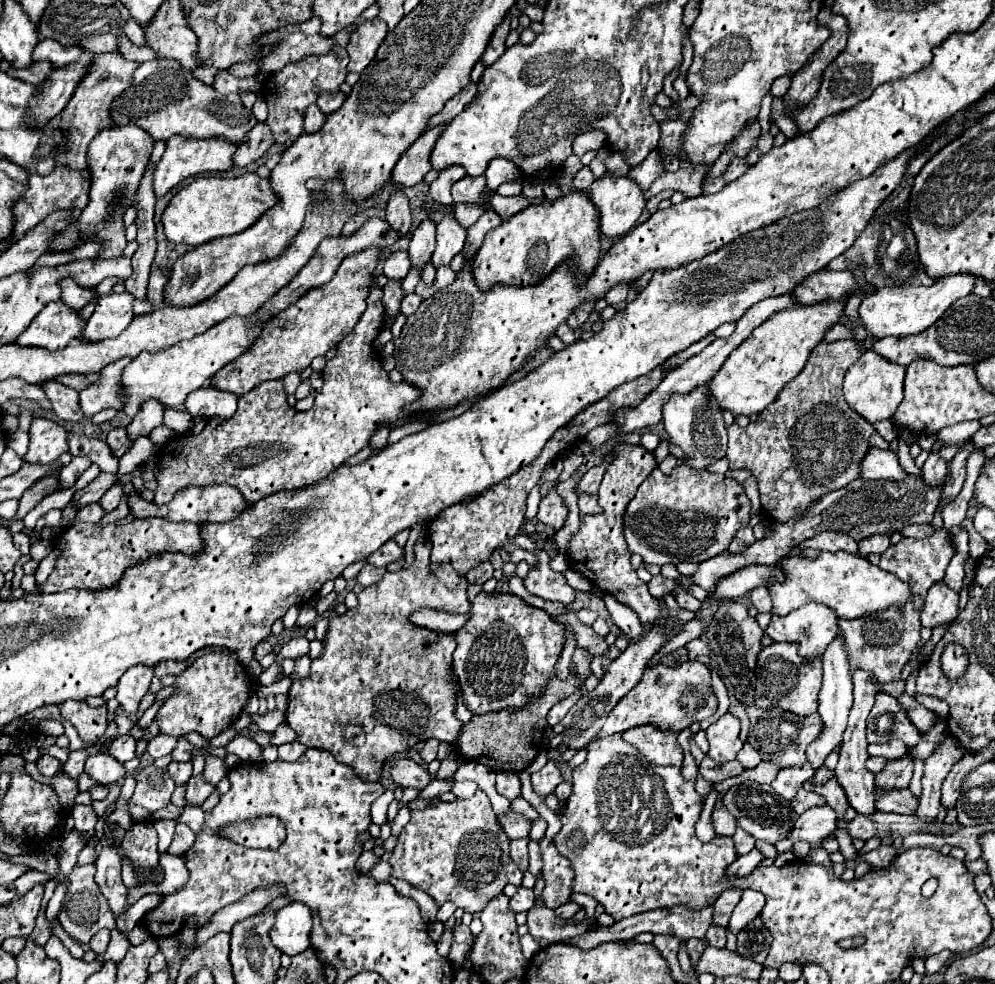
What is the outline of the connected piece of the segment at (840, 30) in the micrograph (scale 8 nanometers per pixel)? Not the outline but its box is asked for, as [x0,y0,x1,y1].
[785,6,847,112]

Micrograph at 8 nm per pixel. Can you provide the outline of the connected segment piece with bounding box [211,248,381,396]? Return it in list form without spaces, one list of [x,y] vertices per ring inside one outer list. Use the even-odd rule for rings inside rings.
[[[367,248],[365,252],[347,256],[327,284],[309,290],[287,310],[273,316],[267,322],[261,338],[243,356],[227,364],[227,368],[221,368],[211,378],[211,386],[243,396],[265,380],[277,380],[291,372],[303,372],[313,358],[325,356],[327,350],[335,348],[339,340],[353,330],[355,322],[365,312],[367,284],[371,284],[371,274],[377,266],[379,254],[379,248]]]

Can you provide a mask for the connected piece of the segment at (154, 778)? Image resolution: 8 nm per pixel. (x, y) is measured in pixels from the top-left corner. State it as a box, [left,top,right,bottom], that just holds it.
[131,766,175,812]

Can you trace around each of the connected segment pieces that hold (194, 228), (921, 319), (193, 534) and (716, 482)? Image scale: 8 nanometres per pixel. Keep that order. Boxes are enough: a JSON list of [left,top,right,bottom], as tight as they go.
[[161,174,275,246],[859,274,979,338],[41,518,203,592],[625,466,751,564]]

